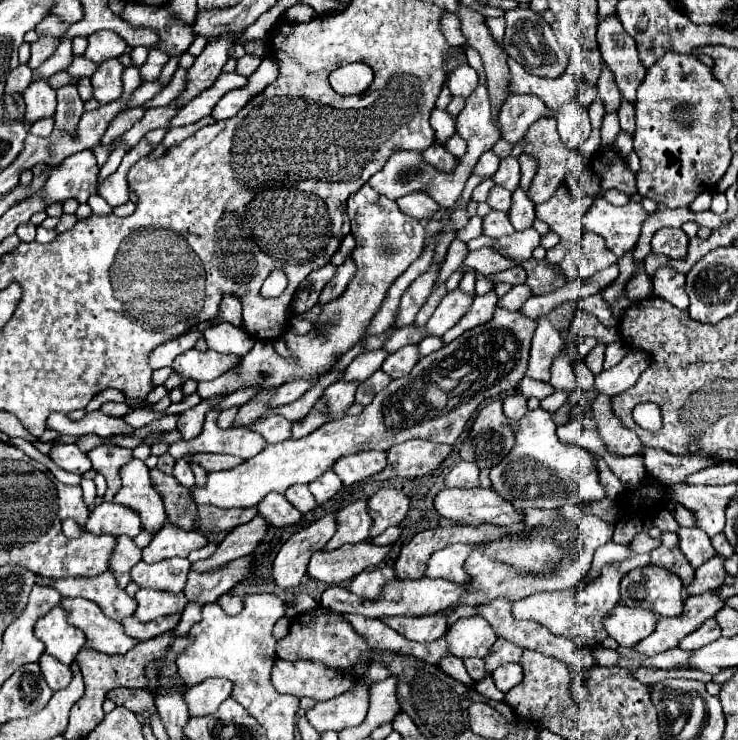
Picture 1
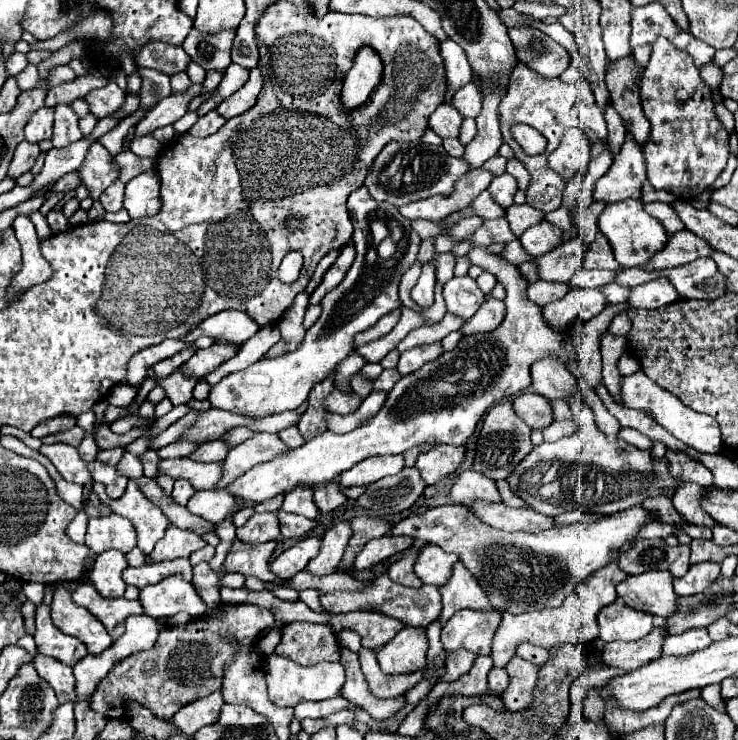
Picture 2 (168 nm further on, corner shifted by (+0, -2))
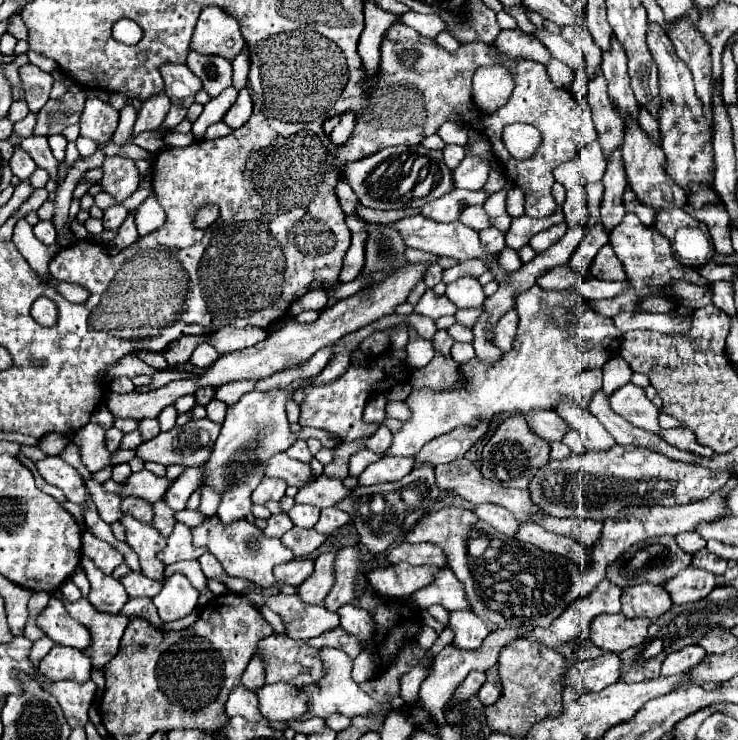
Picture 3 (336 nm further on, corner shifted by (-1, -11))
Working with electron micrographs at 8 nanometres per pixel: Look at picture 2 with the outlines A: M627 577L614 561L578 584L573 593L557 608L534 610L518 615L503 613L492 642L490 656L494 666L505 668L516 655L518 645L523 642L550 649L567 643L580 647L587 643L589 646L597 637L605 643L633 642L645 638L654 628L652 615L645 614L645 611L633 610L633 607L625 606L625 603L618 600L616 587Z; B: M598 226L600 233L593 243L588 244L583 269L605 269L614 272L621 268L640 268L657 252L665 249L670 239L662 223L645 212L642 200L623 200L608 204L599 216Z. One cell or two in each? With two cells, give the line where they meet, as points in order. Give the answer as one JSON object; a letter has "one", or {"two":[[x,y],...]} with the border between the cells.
{"A":{"two":[[617,600],[610,602],[596,614],[598,636]]},"B":{"two":[[600,233],[608,241],[614,258],[621,267]]}}

